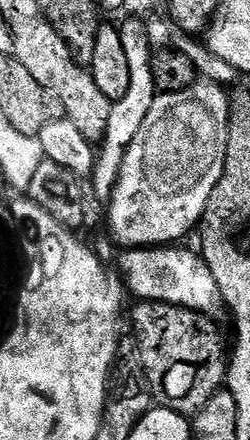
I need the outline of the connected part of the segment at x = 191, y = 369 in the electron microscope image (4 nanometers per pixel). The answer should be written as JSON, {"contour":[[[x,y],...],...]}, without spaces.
{"contour":[[[141,301],[136,306],[133,335],[141,358],[140,370],[156,406],[186,417],[196,415],[216,391],[222,390],[227,370],[227,343],[217,336],[216,329],[209,324],[212,322],[197,311],[170,303]]]}

